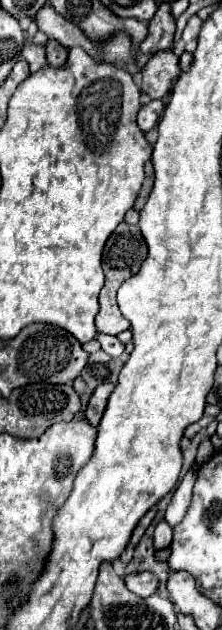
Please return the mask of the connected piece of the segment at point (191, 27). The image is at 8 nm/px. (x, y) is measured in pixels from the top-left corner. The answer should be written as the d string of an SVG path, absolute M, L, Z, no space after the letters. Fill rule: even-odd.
M190 17L190 21L186 23L184 27L184 33L182 33L182 41L184 41L184 47L188 53L194 53L194 47L196 47L196 39L198 39L198 33L200 33L200 27L202 27L202 19L200 17Z

